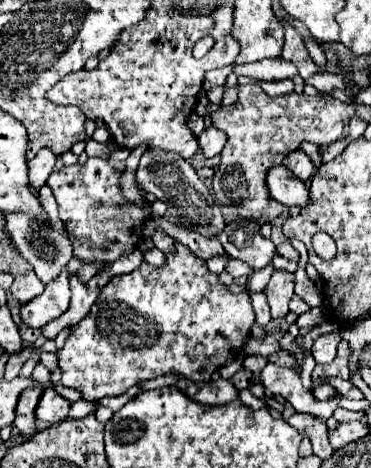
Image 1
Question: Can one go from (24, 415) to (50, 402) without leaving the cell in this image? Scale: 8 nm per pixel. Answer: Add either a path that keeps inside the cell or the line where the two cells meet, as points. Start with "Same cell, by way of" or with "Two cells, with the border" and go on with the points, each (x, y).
Two cells, with the border (38, 420), (35, 417), (35, 409), (37, 409), (37, 405), (39, 404), (44, 389)

